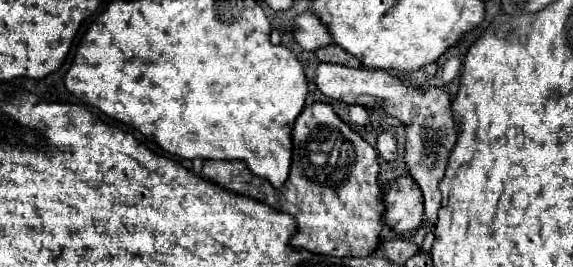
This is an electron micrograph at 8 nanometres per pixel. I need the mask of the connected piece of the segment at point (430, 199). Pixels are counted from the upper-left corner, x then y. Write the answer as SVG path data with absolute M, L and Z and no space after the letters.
M320 64L316 68L316 86L328 98L340 100L344 104L358 104L364 108L380 110L396 120L400 120L406 128L406 148L404 148L404 164L410 176L418 182L424 194L424 214L430 226L436 224L442 194L440 194L440 178L444 178L444 170L448 164L448 154L456 144L458 130L452 114L452 96L442 86L420 88L400 80L398 76L388 74L386 70L370 70L370 68L348 68L338 64Z

